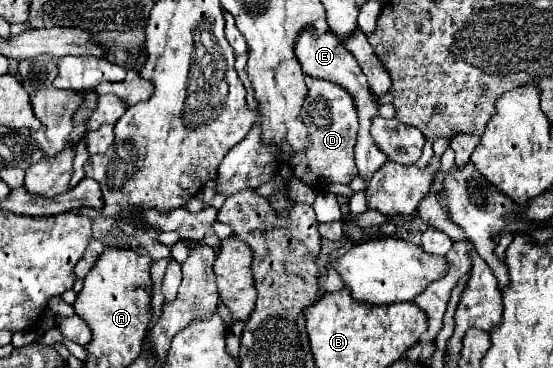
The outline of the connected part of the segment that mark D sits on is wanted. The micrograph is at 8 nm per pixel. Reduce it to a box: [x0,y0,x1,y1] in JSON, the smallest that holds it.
[285,75,359,189]

